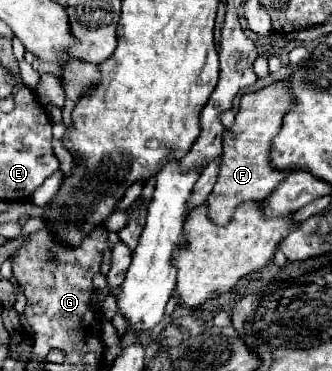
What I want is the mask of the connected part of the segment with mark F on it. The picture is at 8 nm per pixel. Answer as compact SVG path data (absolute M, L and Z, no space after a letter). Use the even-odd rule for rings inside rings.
M279 80L263 90L243 94L235 124L223 136L223 164L219 170L217 184L209 194L209 214L211 214L209 218L215 224L225 226L233 218L237 206L251 200L265 200L289 176L291 170L271 168L273 164L269 156L271 156L273 138L281 130L285 112L293 106L295 106L295 98L285 80Z

